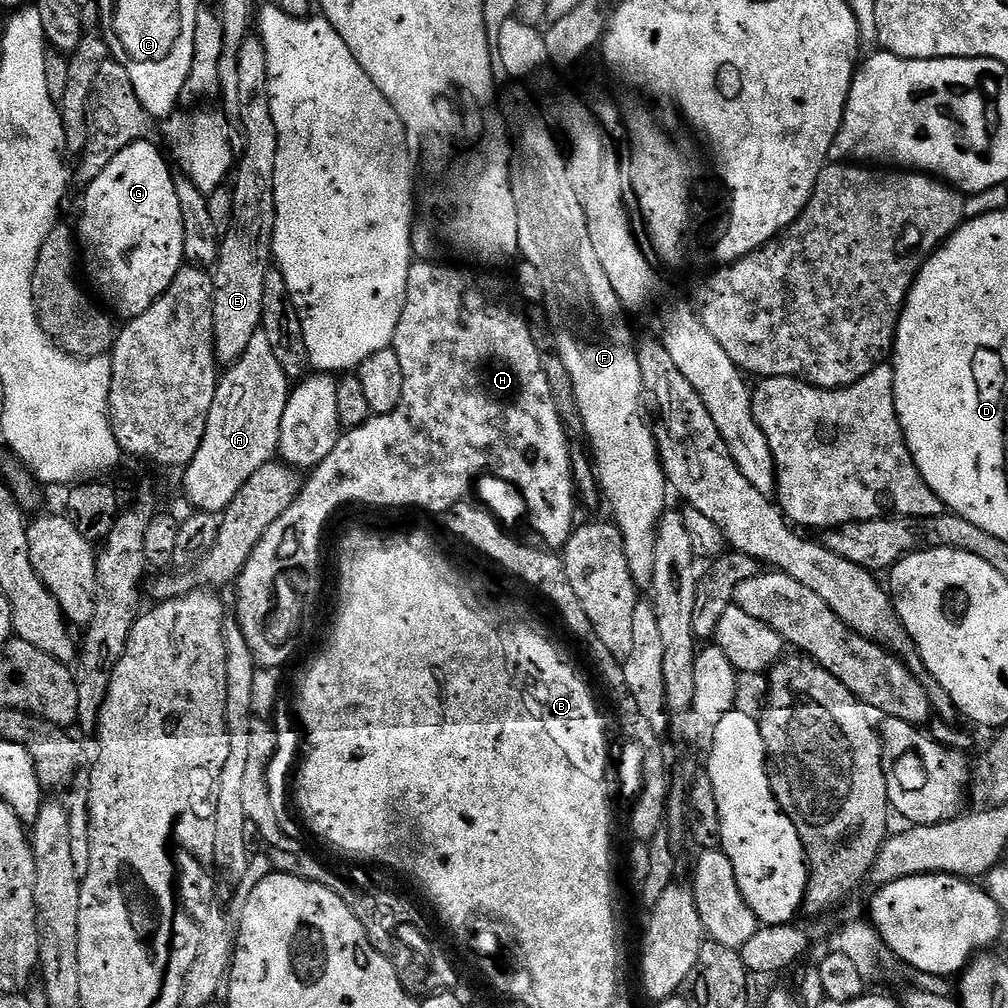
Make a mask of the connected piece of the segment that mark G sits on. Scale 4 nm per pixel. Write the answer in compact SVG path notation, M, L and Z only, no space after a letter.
M147 138L135 140L133 144L127 144L115 158L106 166L106 170L102 170L102 174L98 174L98 178L94 178L94 182L90 182L83 189L84 192L84 209L80 212L80 232L78 228L78 244L88 257L83 257L82 264L88 267L88 276L92 279L92 284L96 287L96 292L105 300L103 303L107 305L113 313L124 316L123 318L131 318L142 314L146 310L150 310L150 306L154 306L154 302L165 290L170 286L170 282L180 273L182 265L185 263L184 258L184 231L182 230L182 206L178 206L178 190L176 189L177 177L172 176L172 172L168 169L168 164L164 161L164 156L151 144Z

